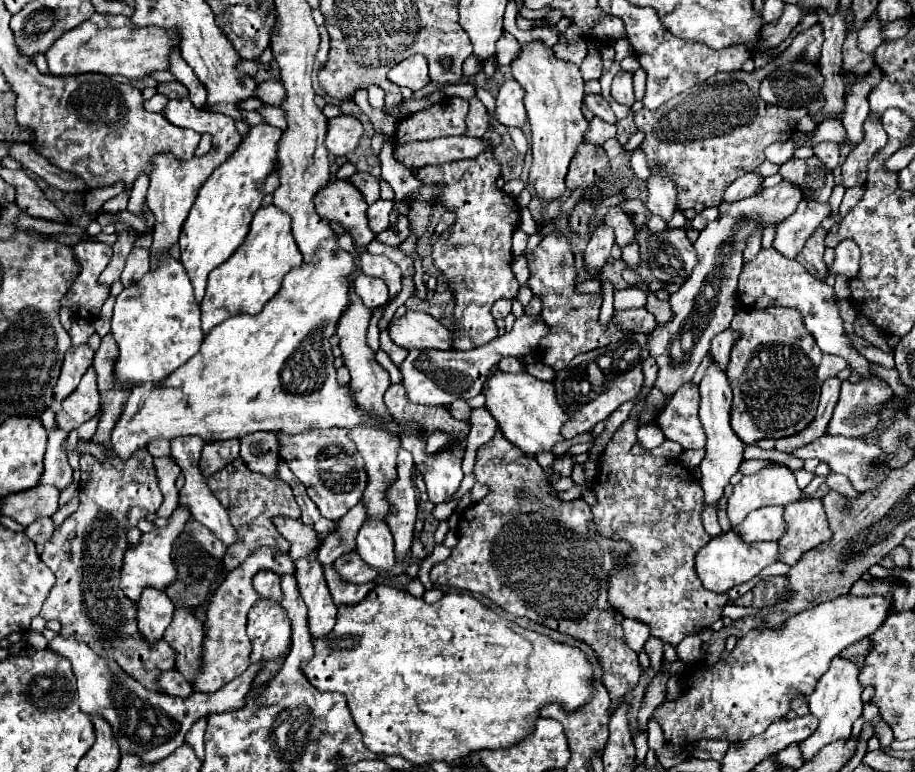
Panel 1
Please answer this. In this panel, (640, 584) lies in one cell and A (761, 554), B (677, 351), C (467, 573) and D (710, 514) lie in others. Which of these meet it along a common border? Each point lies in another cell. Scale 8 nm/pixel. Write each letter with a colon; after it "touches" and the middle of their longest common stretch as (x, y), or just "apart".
A: touches (698, 576)
B: touches (658, 369)
C: touches (613, 564)
D: touches (702, 522)

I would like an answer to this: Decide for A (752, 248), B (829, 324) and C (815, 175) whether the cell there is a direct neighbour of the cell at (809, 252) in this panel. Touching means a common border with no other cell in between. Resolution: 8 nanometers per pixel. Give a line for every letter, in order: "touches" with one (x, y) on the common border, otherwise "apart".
A: apart
B: touches (807, 270)
C: apart

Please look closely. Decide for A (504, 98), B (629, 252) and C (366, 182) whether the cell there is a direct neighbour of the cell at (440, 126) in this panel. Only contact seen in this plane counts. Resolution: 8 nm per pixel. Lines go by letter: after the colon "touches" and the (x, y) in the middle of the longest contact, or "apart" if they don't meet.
A: apart
B: apart
C: apart

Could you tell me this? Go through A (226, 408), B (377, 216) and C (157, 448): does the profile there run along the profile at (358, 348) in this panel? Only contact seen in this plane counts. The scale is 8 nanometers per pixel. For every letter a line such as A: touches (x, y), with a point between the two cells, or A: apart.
A: touches (362, 408)
B: apart
C: apart

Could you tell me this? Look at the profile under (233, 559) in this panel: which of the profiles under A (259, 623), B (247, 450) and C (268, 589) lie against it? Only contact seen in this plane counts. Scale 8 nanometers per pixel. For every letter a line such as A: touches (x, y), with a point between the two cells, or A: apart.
A: apart
B: touches (254, 471)
C: apart

